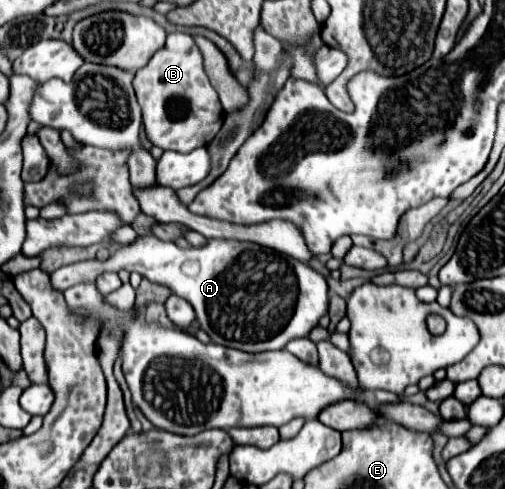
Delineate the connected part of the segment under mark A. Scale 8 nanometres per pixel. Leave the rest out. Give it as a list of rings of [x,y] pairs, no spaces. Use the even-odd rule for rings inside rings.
[[[144,236],[112,254],[106,262],[76,262],[58,268],[50,274],[50,278],[56,290],[66,290],[76,282],[94,282],[104,272],[120,270],[138,272],[152,282],[168,286],[174,294],[194,306],[202,330],[214,344],[250,354],[280,350],[290,340],[308,336],[318,320],[328,312],[328,292],[322,274],[312,270],[308,264],[270,248],[238,240],[208,240],[202,248],[184,250],[172,242],[162,242],[156,236]],[[256,296],[262,300],[262,310],[256,310]]]

